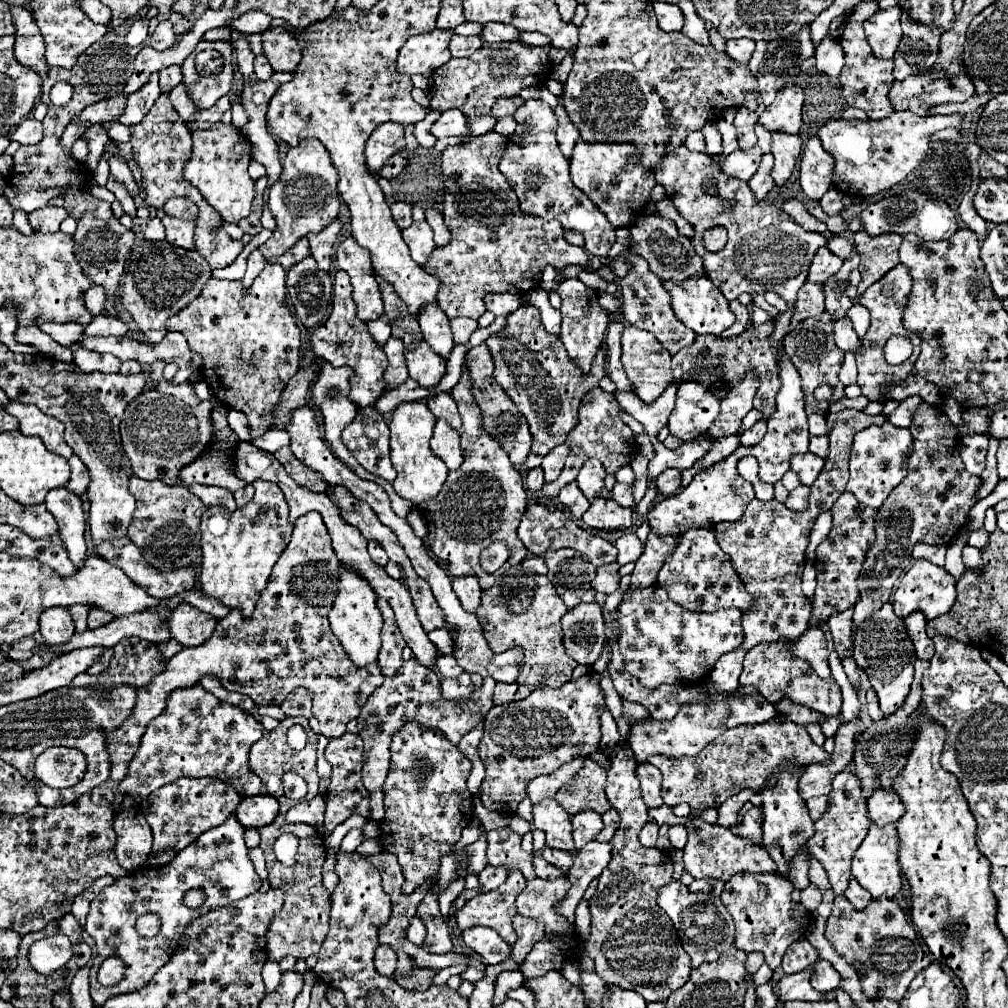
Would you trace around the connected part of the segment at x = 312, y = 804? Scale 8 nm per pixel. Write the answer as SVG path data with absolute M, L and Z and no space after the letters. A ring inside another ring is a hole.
M316 795L312 801L304 801L304 811L288 811L286 823L308 823L312 827L320 827L324 821L324 799Z

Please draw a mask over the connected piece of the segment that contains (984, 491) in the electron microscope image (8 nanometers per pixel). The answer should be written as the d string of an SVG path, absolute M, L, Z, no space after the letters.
M990 431L986 433L988 439L990 439L990 445L988 445L988 459L986 459L986 469L982 471L982 481L984 485L980 487L980 493L978 493L978 499L990 495L990 491L996 487L996 483L1000 481L998 473L996 473L996 449L998 449L998 441L994 437L990 437Z

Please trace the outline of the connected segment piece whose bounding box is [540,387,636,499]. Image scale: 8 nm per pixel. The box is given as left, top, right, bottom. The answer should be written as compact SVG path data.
M594 387L592 391L588 391L588 395L584 395L580 409L578 409L578 425L568 433L566 443L570 445L570 455L566 459L566 465L560 473L560 477L556 481L550 481L542 487L542 495L548 499L556 499L558 491L568 483L574 481L578 475L578 469L582 467L582 463L590 457L596 457L602 461L604 469L608 475L614 475L620 467L628 465L632 461L632 455L636 453L636 445L634 445L634 433L632 429L620 421L618 417L618 403L614 399L612 393L606 393L600 387Z

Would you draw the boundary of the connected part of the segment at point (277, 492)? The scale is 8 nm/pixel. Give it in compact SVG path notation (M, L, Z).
M256 479L252 485L256 493L246 507L236 509L232 515L222 505L213 509L210 507L202 515L202 527L200 527L202 529L202 565L200 565L202 593L212 599L218 599L222 605L230 609L240 609L244 619L252 617L260 593L268 583L270 571L292 535L292 523L288 521L288 505L284 501L282 489L276 483L262 481L262 479Z

